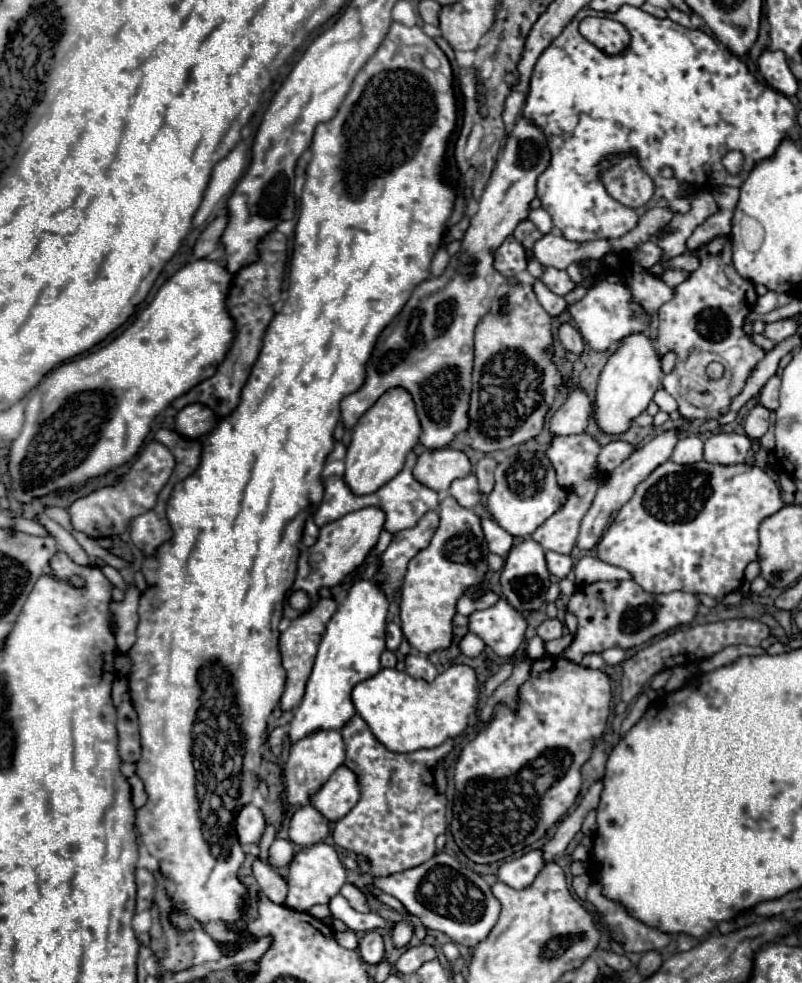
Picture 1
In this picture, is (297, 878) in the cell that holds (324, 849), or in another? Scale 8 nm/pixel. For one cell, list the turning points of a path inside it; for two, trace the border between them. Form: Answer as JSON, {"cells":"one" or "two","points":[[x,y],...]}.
{"cells":"one","points":[[316,862],[314,873]]}

